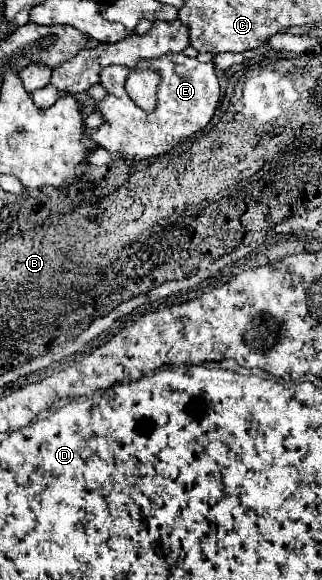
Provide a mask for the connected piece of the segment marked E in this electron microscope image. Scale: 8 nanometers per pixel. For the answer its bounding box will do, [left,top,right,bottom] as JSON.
[92,53,220,161]

